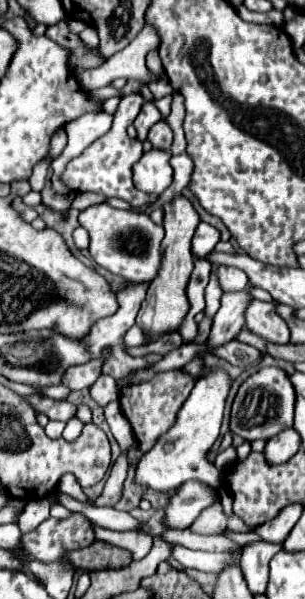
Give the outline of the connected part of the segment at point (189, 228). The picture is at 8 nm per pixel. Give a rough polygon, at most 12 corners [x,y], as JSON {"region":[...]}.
{"region":[[185,197],[163,207],[161,267],[137,327],[179,331],[189,313],[191,237],[199,215]]}

